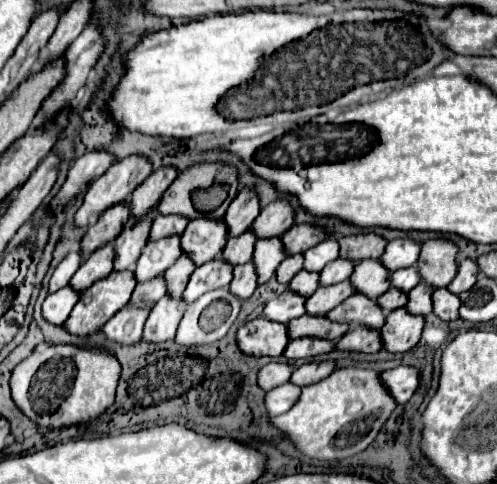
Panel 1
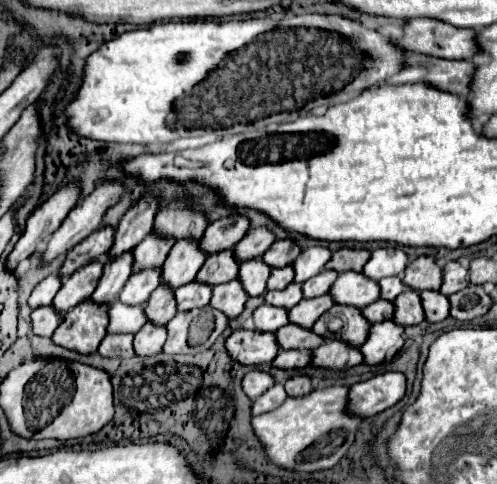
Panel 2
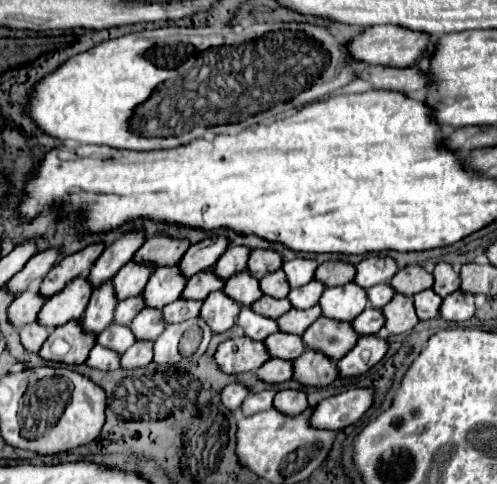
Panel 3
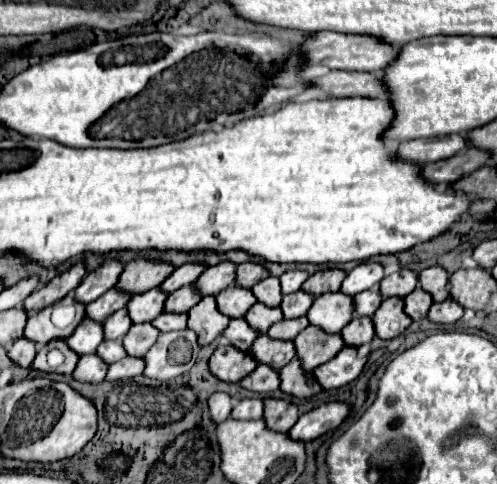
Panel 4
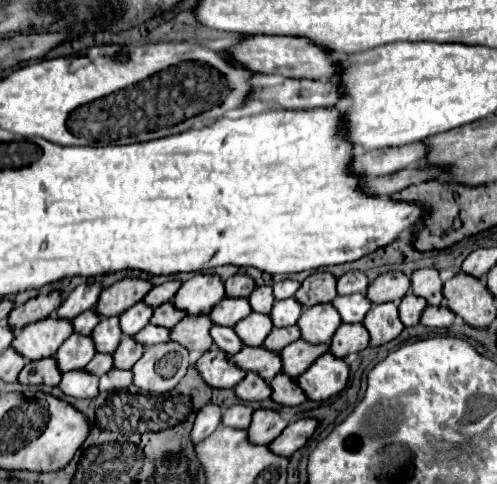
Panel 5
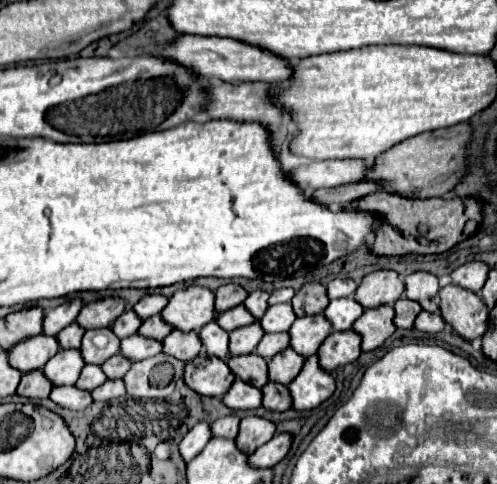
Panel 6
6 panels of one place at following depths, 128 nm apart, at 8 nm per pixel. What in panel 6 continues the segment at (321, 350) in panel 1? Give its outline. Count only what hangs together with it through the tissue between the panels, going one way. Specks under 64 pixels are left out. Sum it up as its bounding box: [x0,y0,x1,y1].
[224,380,262,410]

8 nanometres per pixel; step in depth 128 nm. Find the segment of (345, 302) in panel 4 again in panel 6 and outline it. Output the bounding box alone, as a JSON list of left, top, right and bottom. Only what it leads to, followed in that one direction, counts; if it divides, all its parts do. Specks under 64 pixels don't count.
[290,314,332,358]

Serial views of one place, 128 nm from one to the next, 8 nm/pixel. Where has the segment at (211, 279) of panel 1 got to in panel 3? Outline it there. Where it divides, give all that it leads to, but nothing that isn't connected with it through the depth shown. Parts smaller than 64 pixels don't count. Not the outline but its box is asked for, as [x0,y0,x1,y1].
[162,298,202,324]

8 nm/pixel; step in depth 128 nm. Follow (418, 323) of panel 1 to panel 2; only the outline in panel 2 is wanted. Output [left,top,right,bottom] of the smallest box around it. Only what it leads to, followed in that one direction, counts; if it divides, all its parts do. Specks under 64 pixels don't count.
[360,320,404,364]

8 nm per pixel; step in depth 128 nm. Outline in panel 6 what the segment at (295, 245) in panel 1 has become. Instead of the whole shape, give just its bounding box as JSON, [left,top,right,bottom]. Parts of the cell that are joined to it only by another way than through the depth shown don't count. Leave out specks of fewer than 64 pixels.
[216,284,248,312]

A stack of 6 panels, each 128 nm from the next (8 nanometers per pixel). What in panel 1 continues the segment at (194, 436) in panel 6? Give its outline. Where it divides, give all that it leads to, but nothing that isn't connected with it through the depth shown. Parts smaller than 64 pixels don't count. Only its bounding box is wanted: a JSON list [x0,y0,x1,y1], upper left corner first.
[260,362,294,392]

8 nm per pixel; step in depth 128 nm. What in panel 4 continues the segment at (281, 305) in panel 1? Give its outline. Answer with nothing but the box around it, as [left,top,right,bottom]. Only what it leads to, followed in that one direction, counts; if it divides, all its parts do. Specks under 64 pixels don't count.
[224,318,260,352]

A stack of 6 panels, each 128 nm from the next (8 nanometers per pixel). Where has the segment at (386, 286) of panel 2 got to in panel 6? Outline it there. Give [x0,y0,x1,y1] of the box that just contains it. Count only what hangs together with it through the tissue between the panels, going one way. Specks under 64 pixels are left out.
[324,298,364,332]

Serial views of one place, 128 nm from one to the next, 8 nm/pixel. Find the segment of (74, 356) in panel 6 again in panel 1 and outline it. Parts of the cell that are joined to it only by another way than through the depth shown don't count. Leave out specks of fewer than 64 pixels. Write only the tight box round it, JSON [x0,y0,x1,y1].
[114,206,158,270]

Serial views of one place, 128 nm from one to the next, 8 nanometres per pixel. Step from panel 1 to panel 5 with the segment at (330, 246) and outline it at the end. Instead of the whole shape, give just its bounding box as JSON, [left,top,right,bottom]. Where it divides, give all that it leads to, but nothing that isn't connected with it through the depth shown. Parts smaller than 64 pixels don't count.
[272,278,300,300]

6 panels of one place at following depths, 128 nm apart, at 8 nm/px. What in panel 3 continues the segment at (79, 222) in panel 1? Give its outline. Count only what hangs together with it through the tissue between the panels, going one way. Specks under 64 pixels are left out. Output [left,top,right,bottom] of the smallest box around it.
[8,248,60,294]

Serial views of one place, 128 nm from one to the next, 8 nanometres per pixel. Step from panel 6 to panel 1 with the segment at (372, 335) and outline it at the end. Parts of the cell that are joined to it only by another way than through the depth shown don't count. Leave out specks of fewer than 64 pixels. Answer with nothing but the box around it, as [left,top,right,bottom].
[408,282,434,314]

